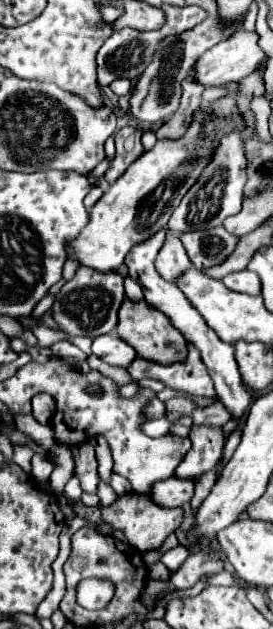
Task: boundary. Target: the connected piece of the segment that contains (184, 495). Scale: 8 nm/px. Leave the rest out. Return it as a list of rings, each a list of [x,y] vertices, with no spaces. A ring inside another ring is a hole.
[[[178,477],[160,481],[158,485],[152,487],[152,493],[148,493],[148,497],[152,497],[152,501],[156,501],[156,505],[160,507],[180,507],[188,503],[192,495],[194,495],[194,481],[184,481]]]

